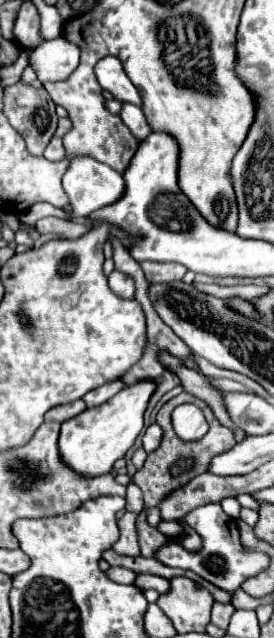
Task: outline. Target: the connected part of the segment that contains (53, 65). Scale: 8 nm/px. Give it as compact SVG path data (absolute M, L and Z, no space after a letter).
M60 35L35 48L28 63L41 82L65 80L79 64L79 48Z

